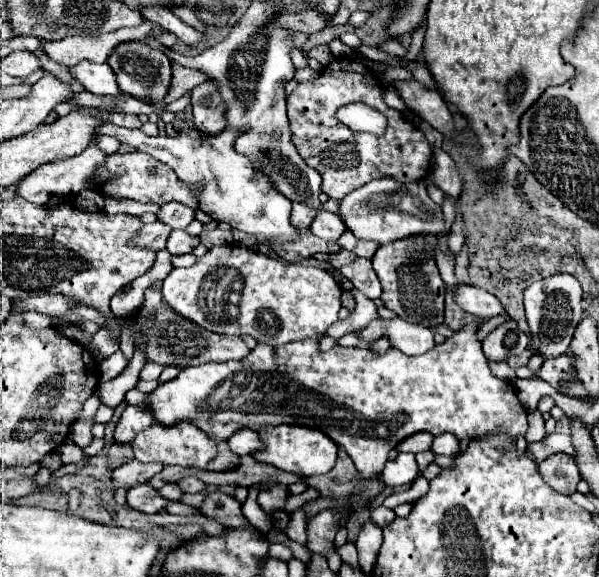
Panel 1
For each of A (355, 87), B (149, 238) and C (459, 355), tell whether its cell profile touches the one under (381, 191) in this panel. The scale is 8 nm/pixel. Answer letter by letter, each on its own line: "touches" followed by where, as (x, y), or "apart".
A: touches (380, 178)
B: apart
C: apart

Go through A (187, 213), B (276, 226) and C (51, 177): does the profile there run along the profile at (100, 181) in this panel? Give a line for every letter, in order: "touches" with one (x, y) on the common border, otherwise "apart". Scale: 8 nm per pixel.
A: touches (181, 202)
B: touches (169, 166)
C: touches (96, 169)

